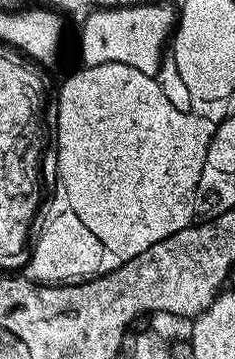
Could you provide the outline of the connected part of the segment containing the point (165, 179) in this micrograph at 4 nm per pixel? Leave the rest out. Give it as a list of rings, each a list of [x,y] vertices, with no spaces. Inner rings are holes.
[[[108,62],[98,66],[83,66],[80,69],[63,83],[58,97],[58,175],[68,201],[67,208],[72,216],[80,219],[109,248],[112,255],[125,262],[149,250],[154,243],[161,242],[193,224],[196,217],[198,179],[201,178],[202,166],[209,151],[210,139],[216,133],[217,122],[204,115],[180,109],[168,97],[155,76],[144,74],[132,66]]]

